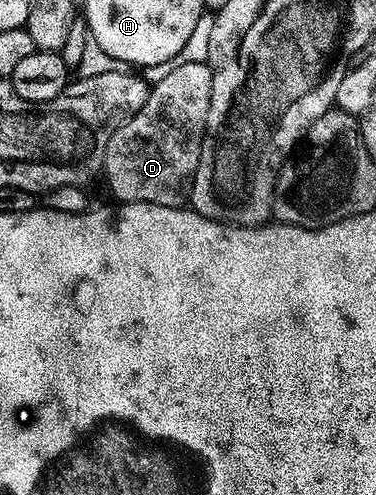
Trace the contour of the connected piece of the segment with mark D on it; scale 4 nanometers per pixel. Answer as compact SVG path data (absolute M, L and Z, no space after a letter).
M194 61L193 63L185 63L183 67L172 71L165 79L157 82L156 85L150 86L147 94L147 102L141 107L141 111L137 111L124 125L113 135L113 139L109 139L109 147L105 151L105 159L103 160L102 176L107 176L107 185L111 188L111 193L116 197L116 202L126 203L157 203L161 207L173 207L178 209L188 204L191 195L191 184L195 178L197 171L197 163L201 155L201 147L203 146L203 136L207 134L207 120L209 119L209 107L211 106L211 92L213 91L213 75L211 74L210 65Z

